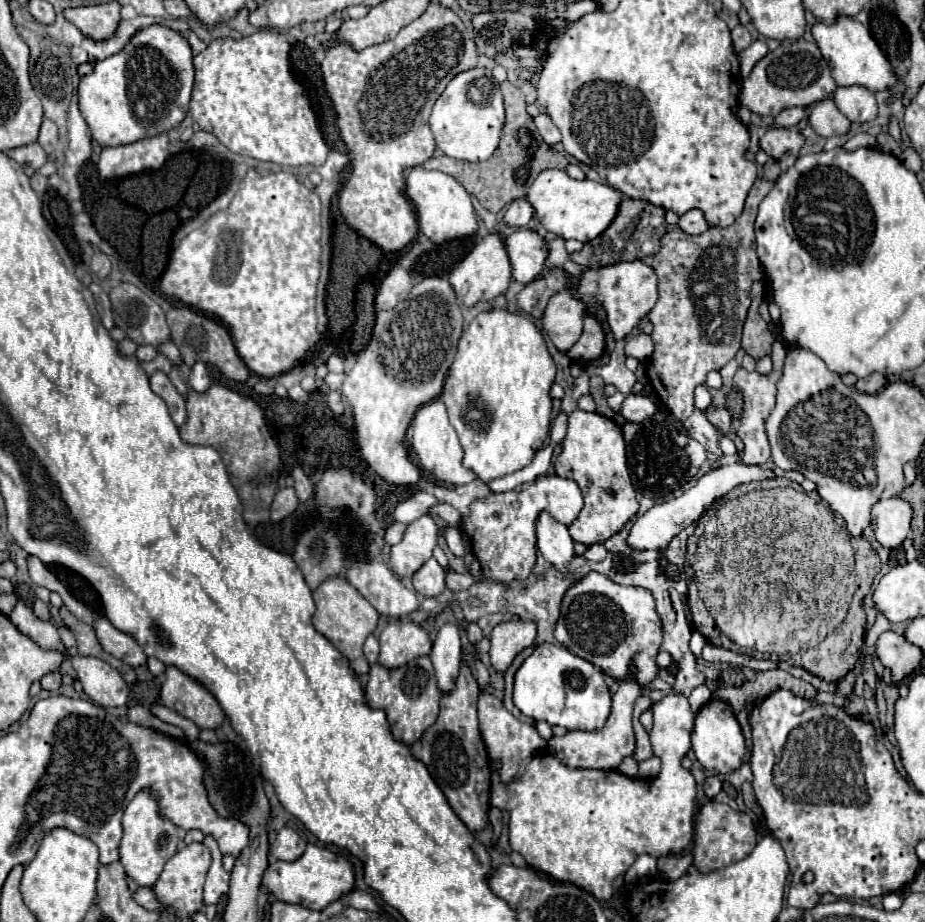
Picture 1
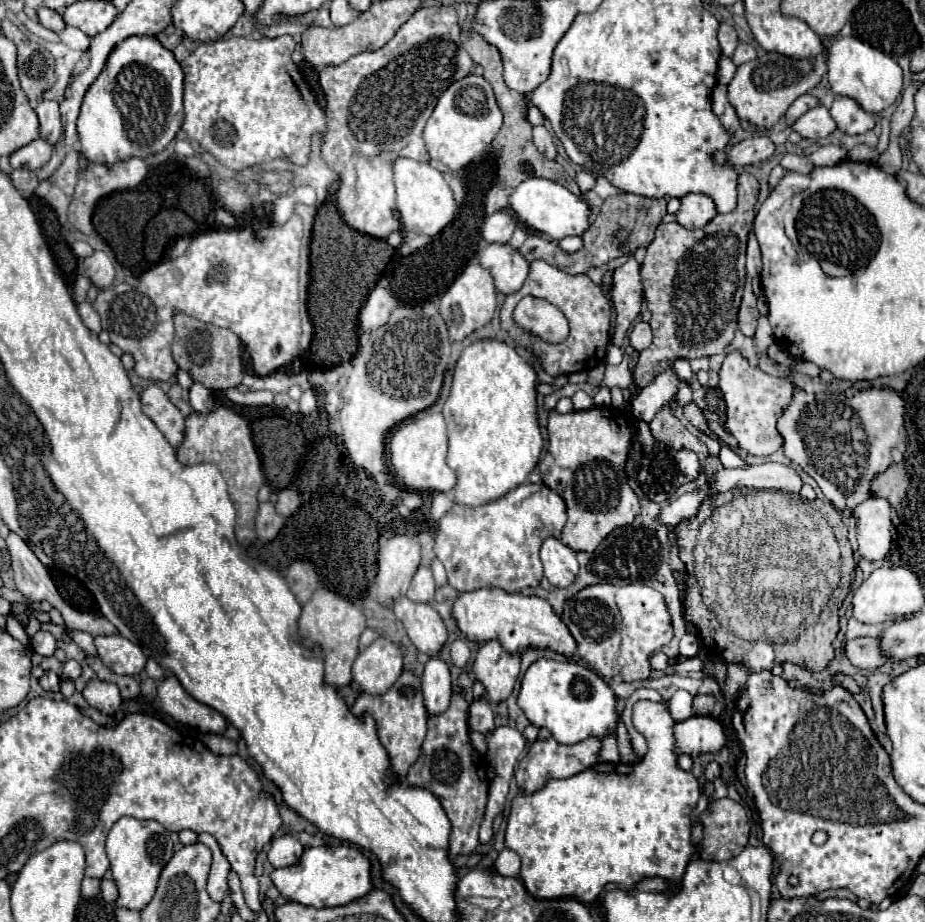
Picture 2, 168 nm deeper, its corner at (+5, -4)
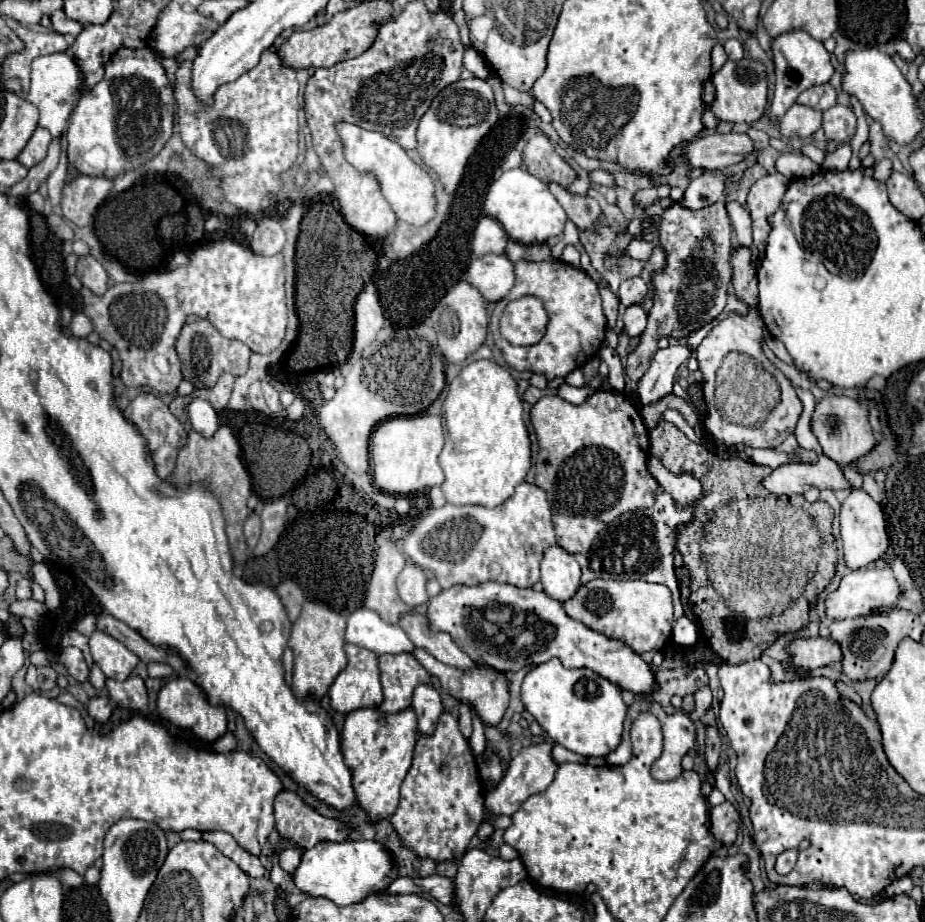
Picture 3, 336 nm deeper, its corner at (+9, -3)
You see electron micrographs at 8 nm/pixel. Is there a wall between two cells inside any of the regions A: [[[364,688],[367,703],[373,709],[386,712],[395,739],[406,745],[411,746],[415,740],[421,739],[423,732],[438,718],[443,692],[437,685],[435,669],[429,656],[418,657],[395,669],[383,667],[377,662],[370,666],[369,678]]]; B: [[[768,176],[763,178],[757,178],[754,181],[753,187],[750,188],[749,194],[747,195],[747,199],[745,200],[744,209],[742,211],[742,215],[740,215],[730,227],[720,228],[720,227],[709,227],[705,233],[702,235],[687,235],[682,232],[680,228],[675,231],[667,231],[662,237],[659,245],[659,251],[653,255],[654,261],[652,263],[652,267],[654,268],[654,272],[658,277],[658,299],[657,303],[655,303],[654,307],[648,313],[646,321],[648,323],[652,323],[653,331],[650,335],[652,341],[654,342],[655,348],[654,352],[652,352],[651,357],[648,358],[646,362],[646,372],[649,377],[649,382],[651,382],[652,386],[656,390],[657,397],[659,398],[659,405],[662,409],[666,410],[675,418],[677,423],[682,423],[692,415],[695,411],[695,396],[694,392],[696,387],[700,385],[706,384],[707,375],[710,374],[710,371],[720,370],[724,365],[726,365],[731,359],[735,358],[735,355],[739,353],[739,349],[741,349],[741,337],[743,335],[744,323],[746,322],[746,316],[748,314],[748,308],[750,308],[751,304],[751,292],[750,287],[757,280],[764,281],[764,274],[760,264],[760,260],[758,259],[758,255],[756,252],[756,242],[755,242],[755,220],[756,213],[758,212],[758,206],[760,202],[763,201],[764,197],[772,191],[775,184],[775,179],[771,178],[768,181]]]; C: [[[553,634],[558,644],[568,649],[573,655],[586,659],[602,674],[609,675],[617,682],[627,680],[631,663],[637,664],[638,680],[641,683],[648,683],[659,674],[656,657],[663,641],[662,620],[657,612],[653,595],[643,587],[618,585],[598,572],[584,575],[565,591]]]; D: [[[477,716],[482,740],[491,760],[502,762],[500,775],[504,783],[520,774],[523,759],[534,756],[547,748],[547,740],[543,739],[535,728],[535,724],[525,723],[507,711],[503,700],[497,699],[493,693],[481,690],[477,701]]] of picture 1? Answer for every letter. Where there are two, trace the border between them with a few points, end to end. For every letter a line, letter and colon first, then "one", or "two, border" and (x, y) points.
A: one
B: one
C: one
D: one

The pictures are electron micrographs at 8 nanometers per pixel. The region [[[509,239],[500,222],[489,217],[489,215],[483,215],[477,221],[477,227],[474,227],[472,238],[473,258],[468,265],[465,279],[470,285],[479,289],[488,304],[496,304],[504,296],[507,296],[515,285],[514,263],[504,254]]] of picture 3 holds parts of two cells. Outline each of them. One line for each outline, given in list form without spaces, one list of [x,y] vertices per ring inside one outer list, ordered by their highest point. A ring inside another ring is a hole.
[[[483,215],[477,221],[477,227],[474,227],[473,231],[473,256],[481,257],[490,253],[503,254],[509,239],[499,221],[489,215]]]
[[[504,253],[473,256],[465,275],[488,304],[496,304],[507,296],[515,285],[515,277],[514,263]]]

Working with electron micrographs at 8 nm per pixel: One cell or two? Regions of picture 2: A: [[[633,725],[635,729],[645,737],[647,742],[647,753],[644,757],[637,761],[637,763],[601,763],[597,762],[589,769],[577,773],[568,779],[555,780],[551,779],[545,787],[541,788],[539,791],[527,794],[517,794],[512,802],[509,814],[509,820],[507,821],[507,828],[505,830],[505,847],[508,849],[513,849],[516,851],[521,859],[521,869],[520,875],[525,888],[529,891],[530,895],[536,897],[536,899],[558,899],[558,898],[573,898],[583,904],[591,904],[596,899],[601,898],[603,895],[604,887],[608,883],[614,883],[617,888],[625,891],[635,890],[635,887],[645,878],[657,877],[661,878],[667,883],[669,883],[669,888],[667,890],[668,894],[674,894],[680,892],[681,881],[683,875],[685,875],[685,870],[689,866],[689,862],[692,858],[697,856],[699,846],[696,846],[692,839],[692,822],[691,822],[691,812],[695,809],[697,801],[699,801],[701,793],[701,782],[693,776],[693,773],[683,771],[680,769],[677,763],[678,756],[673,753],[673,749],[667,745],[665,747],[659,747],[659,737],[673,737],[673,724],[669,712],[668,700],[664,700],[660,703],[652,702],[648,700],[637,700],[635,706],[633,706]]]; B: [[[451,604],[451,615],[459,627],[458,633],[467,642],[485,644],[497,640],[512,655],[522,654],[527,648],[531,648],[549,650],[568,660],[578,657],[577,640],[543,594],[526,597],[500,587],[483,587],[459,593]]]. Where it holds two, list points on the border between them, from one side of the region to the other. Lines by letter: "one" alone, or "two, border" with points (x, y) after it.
A: one
B: one

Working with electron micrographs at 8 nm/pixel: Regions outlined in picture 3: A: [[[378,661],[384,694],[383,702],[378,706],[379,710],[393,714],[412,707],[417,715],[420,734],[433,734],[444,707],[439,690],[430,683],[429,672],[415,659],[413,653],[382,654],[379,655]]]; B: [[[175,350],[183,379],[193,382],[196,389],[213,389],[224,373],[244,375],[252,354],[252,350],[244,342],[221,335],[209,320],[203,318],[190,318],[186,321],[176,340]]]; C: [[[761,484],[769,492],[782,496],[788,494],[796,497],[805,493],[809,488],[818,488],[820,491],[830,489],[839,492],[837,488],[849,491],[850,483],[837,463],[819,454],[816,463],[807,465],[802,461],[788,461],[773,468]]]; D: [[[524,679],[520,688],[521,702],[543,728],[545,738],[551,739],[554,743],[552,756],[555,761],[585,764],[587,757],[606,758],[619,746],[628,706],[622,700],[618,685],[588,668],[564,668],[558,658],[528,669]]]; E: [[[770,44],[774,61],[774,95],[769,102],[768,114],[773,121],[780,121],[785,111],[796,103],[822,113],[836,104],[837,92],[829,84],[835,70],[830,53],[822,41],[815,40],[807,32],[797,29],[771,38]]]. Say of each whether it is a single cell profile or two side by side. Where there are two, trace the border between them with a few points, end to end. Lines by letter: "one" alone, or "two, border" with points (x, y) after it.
A: two, border (429, 683), (420, 682), (413, 689), (410, 706)
B: one
C: one
D: two, border (554, 744), (558, 743), (586, 757)
E: two, border (828, 83), (812, 85), (805, 89), (796, 98), (796, 102)

